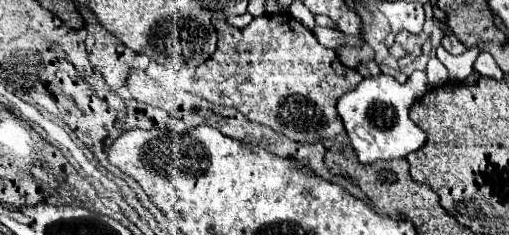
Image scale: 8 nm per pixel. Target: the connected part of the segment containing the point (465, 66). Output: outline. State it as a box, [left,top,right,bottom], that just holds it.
[436,45,480,81]

